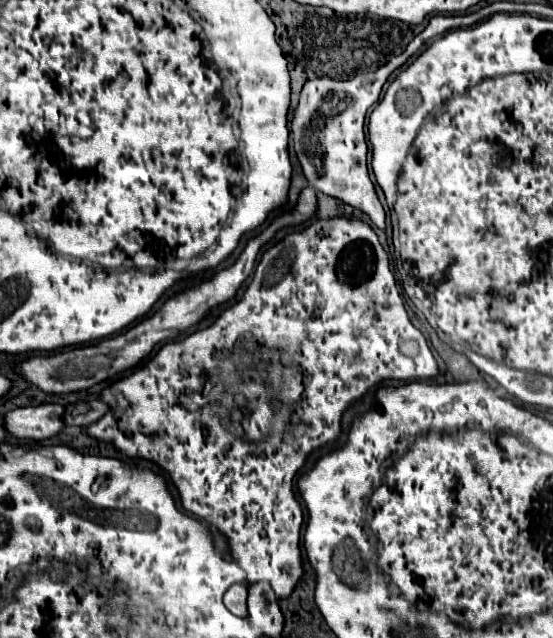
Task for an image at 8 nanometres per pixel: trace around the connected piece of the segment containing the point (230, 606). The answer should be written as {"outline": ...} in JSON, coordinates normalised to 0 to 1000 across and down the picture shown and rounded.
{"outline":[[[445,914],[420,917],[403,934],[403,945],[420,962],[430,967],[447,966],[447,933]]]}

